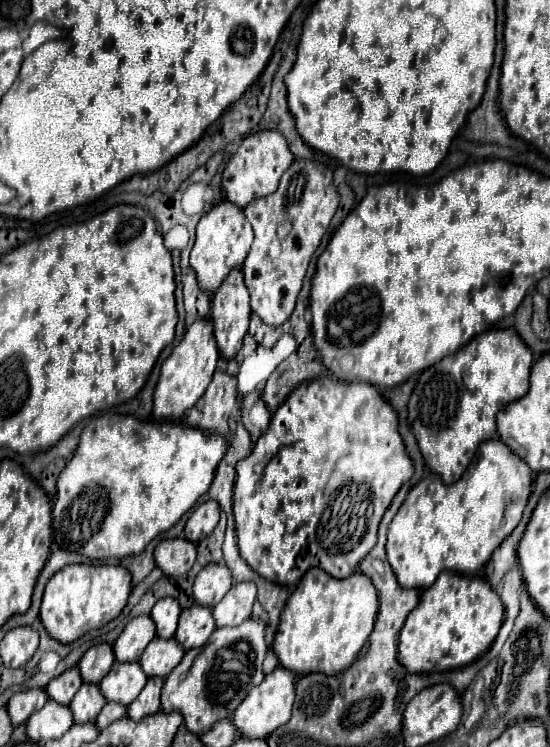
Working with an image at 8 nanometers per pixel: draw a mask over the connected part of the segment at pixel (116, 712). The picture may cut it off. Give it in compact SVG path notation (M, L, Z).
M106 702L102 712L96 718L96 728L104 730L104 728L108 728L108 724L112 724L112 722L124 718L124 716L126 716L126 706L116 704L116 702Z

